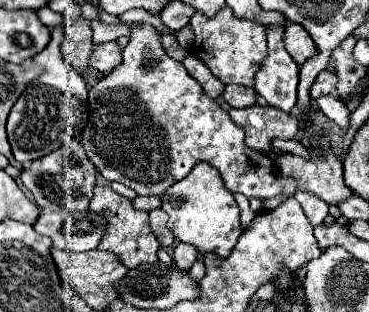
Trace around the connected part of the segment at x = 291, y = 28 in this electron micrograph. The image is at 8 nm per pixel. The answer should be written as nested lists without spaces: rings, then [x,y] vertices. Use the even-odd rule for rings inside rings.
[[[289,24],[289,26],[285,28],[283,42],[285,42],[287,52],[293,56],[293,60],[295,60],[299,66],[317,52],[317,48],[315,48],[311,36],[309,36],[309,34],[305,32],[305,28],[301,28],[299,24]]]

